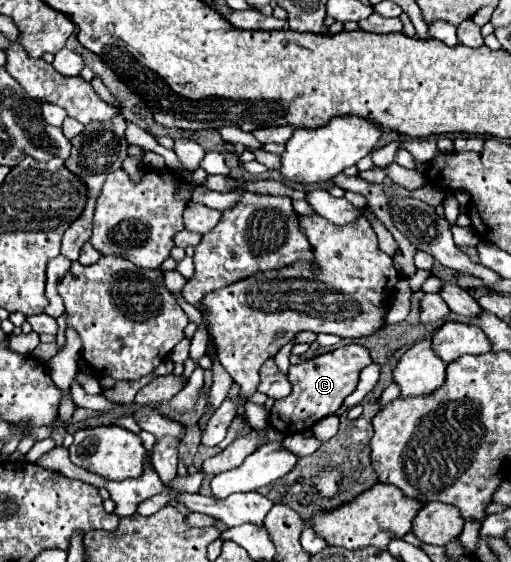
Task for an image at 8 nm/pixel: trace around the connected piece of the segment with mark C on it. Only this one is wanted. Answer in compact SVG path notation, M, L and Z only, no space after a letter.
M346 345L314 359L300 361L298 365L290 365L288 379L292 383L292 393L272 405L268 417L270 427L274 427L284 437L292 433L306 433L314 423L332 415L344 403L344 399L356 389L360 371L370 363L372 359L368 349L362 345Z

